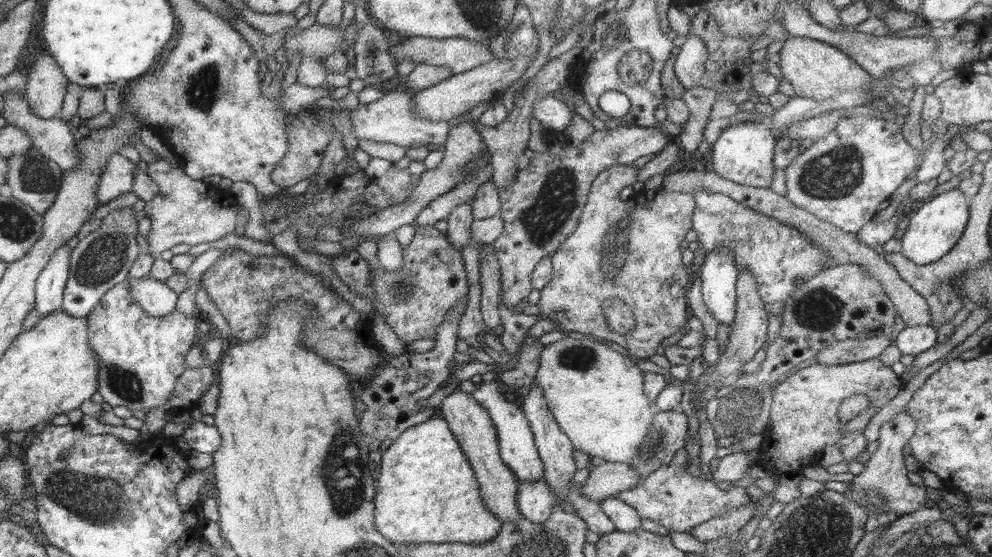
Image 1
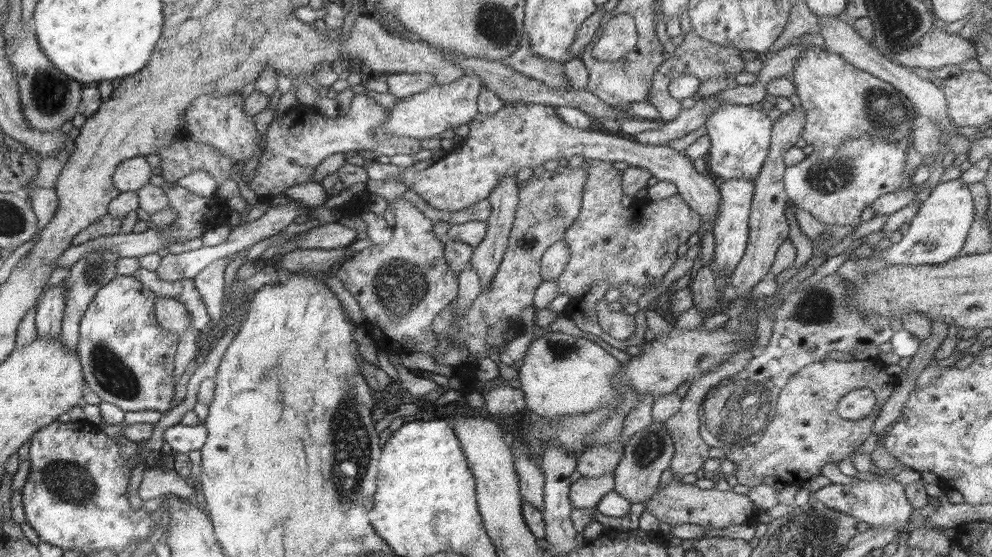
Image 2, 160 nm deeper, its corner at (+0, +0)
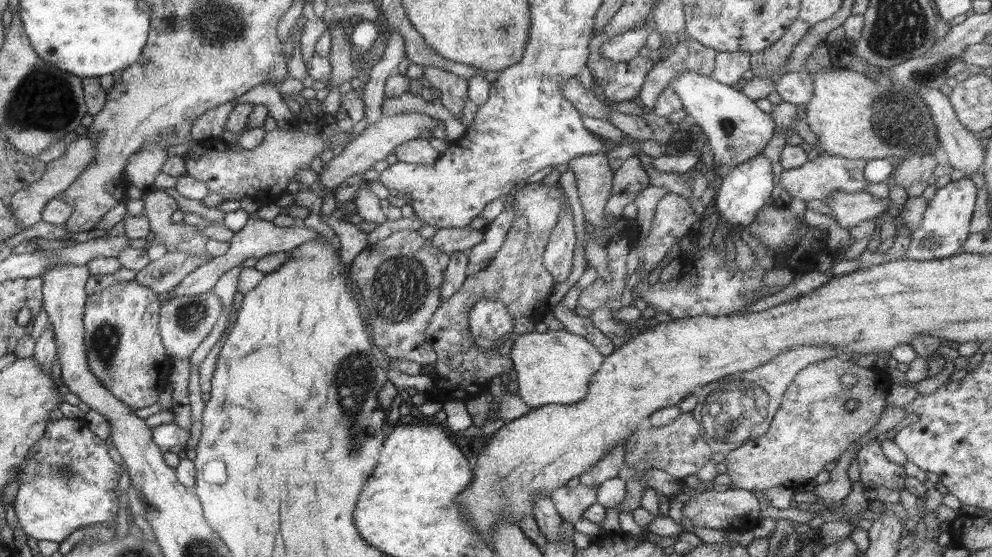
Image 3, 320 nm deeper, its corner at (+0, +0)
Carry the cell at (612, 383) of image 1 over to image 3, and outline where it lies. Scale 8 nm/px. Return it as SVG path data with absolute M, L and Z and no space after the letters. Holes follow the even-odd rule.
M566 329L516 334L507 352L516 370L518 394L532 409L549 404L573 405L582 401L590 378L598 372L605 359L592 343Z

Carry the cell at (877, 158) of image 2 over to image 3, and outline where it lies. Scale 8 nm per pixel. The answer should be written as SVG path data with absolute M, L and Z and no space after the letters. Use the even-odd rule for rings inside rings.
M827 154L818 155L815 161L808 161L801 167L783 170L778 178L778 184L790 193L791 197L808 200L822 200L827 203L829 196L834 191L846 191L847 193L866 190L867 180L864 178L863 168L868 162L867 158L842 158Z

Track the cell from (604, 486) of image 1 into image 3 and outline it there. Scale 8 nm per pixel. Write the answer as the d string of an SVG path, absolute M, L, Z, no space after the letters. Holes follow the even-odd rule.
M580 484L576 488L564 486L554 490L550 499L563 520L574 525L577 520L581 519L584 510L597 503L597 492L598 487Z

